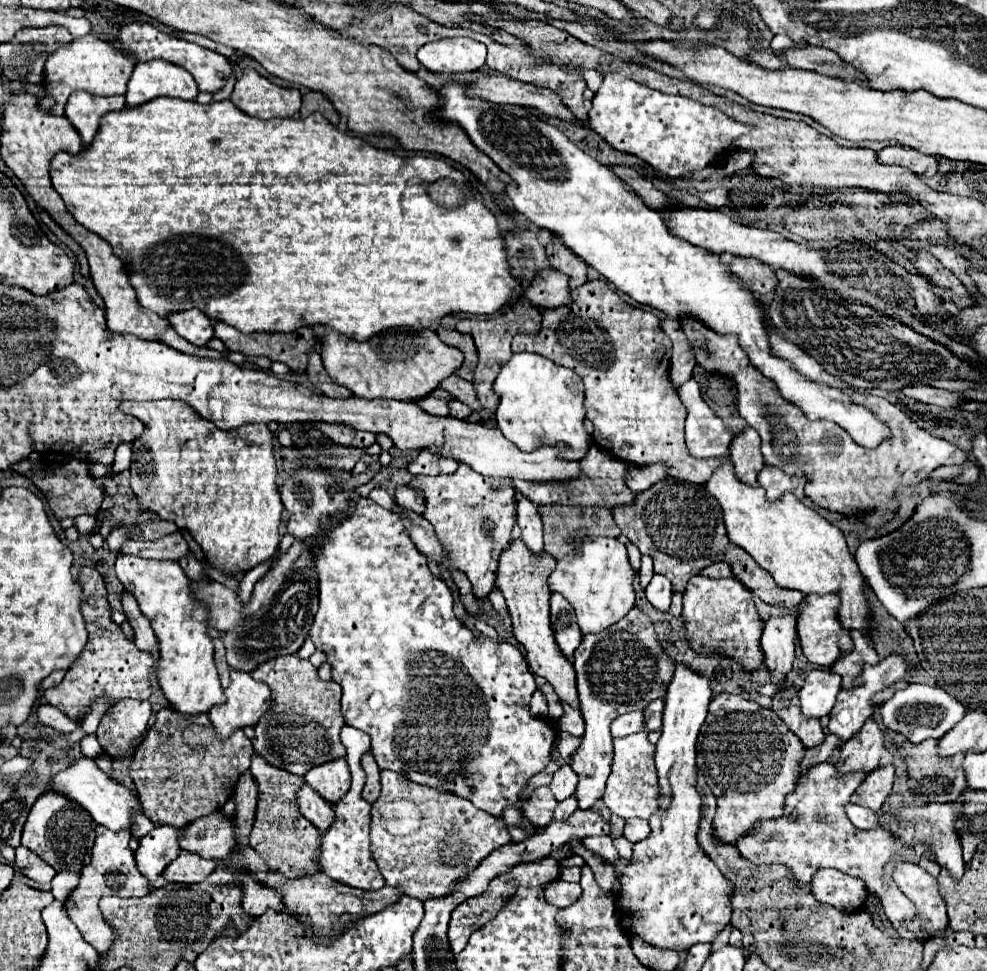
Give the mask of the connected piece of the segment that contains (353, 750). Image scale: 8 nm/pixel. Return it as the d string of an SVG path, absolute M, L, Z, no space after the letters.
M343 726L341 728L341 742L347 748L347 764L349 764L349 772L353 774L353 784L347 792L347 796L335 804L335 822L331 824L331 828L327 832L323 832L321 840L321 856L319 856L319 864L321 870L333 878L339 880L341 884L353 886L353 888L361 888L361 890L379 890L383 888L383 876L371 856L371 838L369 838L369 830L371 830L371 804L363 800L361 790L365 784L365 772L359 764L361 756L369 750L371 738L367 738L361 730L355 730L351 726Z

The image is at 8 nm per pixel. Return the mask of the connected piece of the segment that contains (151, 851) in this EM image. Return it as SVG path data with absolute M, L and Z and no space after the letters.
M159 826L153 828L147 836L139 840L139 848L135 852L137 868L147 880L157 880L165 866L179 856L179 828L175 826Z

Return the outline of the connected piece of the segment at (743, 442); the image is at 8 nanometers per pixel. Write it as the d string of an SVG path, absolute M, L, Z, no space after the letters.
M745 428L731 442L731 462L735 468L735 476L749 484L757 486L757 474L763 468L761 456L761 440L753 428Z

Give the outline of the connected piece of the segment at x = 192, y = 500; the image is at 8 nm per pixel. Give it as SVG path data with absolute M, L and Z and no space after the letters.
M153 400L153 402L121 402L121 410L125 414L131 414L135 418L139 418L145 424L145 432L133 442L133 462L131 462L131 490L137 496L139 502L139 510L141 512L155 512L159 518L175 522L179 526L179 530L187 530L191 532L193 540L201 546L205 560L225 572L227 576L235 576L241 572L249 572L251 568L255 568L261 562L267 560L277 560L277 548L279 548L279 522L281 522L281 512L283 512L283 504L279 498L279 490L277 490L277 466L275 466L275 458L273 458L273 434L269 432L269 428L265 424L247 424L247 426L239 426L235 430L229 432L221 432L217 436L217 446L219 452L225 454L227 458L209 458L209 420L203 420L197 416L197 412L179 400Z

